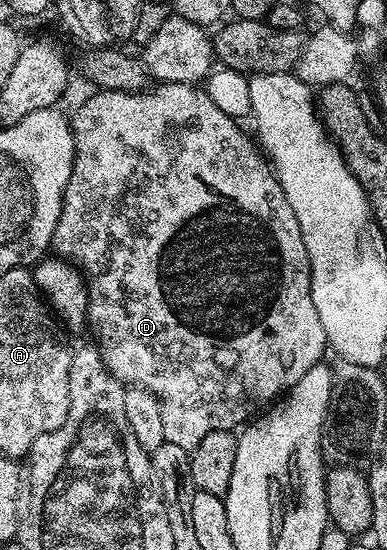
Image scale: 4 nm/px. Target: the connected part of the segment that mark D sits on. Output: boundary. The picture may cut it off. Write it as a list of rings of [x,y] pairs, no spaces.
[[[160,82],[142,92],[99,90],[95,92],[92,98],[85,99],[76,108],[75,115],[72,113],[69,121],[73,132],[73,140],[75,141],[75,159],[69,176],[69,184],[65,188],[65,196],[61,204],[61,216],[57,220],[57,228],[51,237],[51,246],[58,257],[79,267],[87,283],[87,326],[89,330],[95,333],[96,339],[94,338],[94,341],[97,343],[99,352],[102,354],[112,376],[128,387],[139,387],[154,394],[160,404],[165,442],[181,444],[181,448],[185,448],[190,452],[194,450],[197,444],[201,444],[201,440],[205,440],[205,436],[209,436],[209,432],[214,430],[234,431],[236,429],[235,426],[240,425],[239,427],[242,427],[244,424],[250,423],[260,411],[270,407],[280,395],[291,390],[293,384],[297,384],[297,380],[301,380],[301,376],[305,376],[305,372],[309,372],[309,368],[320,365],[324,361],[323,353],[328,353],[329,347],[325,336],[325,328],[321,324],[321,316],[317,316],[317,307],[313,305],[311,265],[309,264],[309,256],[305,252],[305,240],[301,236],[301,228],[297,224],[297,216],[293,216],[293,208],[289,204],[278,178],[275,176],[274,169],[269,165],[268,159],[261,153],[260,147],[253,141],[252,135],[250,138],[239,127],[242,125],[236,119],[225,116],[225,112],[221,112],[221,108],[217,108],[217,104],[213,104],[213,100],[209,100],[206,89],[202,85],[189,82]]]

